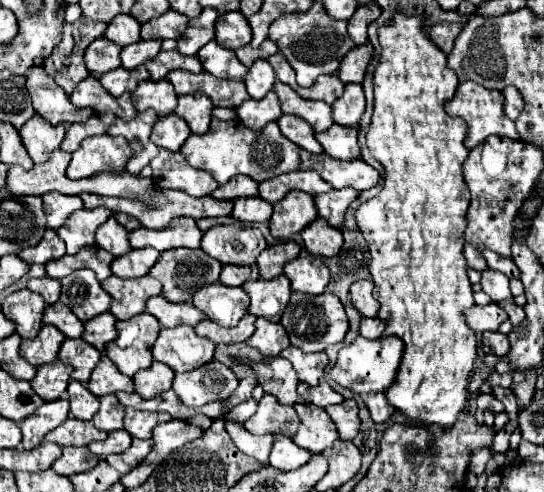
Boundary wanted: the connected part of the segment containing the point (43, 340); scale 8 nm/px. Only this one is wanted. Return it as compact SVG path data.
M42 326L36 338L22 340L20 354L26 362L30 362L32 366L38 368L42 364L48 364L48 362L56 360L56 352L58 352L62 340L64 340L64 336L58 328Z

